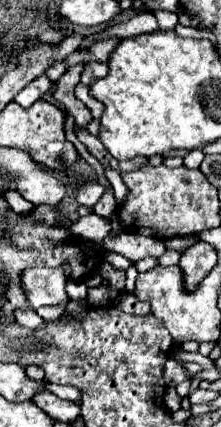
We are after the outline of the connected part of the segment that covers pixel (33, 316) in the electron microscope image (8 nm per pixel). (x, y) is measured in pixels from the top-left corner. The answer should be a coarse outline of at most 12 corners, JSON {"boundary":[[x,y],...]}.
{"boundary":[[18,310],[16,322],[24,328],[44,328],[48,324],[34,310]]}

